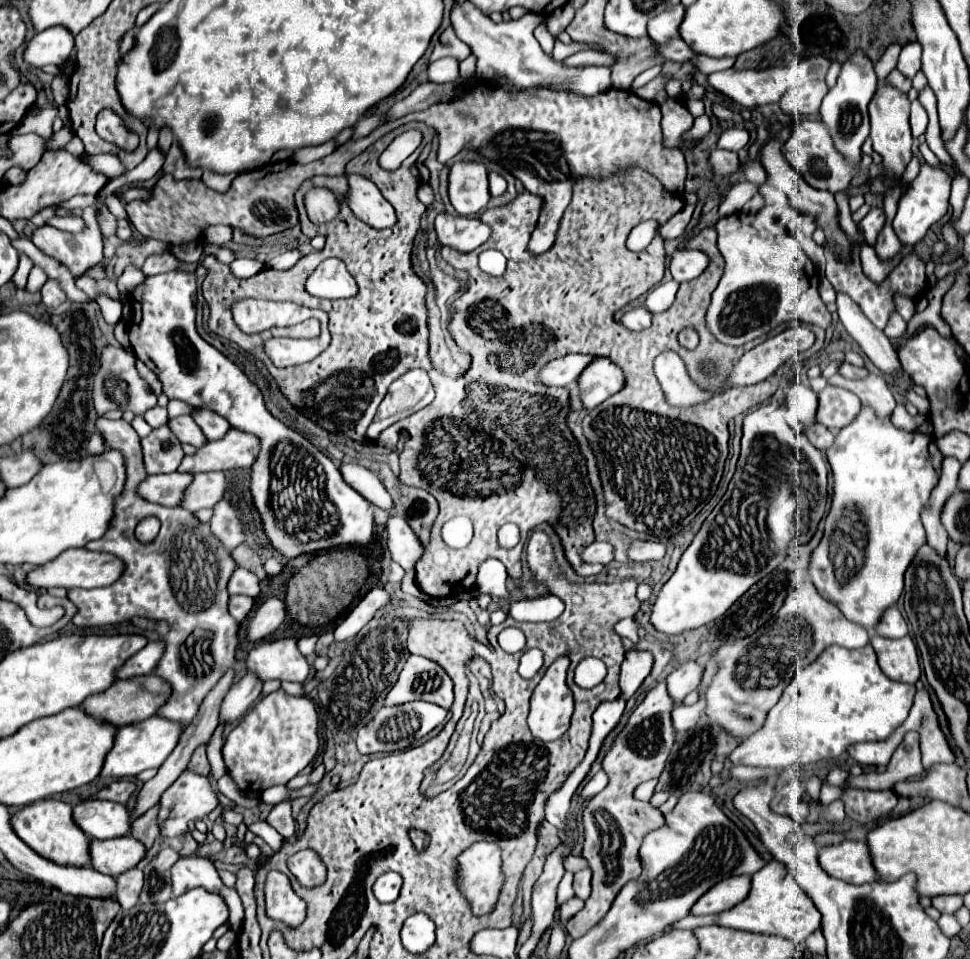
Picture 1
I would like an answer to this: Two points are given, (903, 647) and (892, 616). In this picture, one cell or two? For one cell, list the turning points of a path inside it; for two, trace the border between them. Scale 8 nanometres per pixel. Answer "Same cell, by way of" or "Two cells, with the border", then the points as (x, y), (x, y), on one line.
Two cells, with the border (871, 632), (874, 632), (876, 635), (890, 639), (902, 638), (903, 636), (909, 635)

